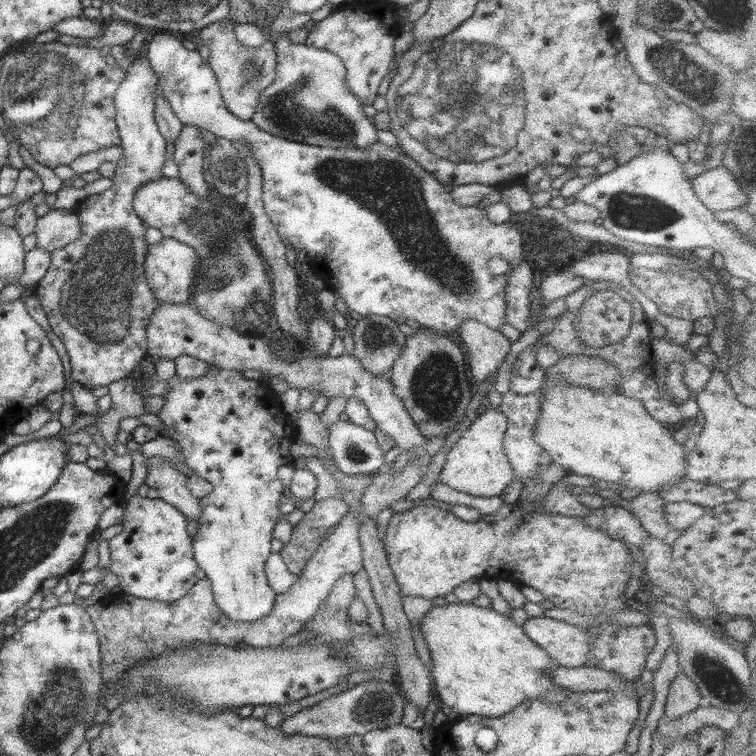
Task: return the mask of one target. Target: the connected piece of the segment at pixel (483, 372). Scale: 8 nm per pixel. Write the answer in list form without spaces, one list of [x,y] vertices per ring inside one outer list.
[[[464,319],[460,323],[460,332],[458,333],[461,336],[460,340],[466,346],[467,366],[471,369],[472,376],[475,380],[481,380],[486,385],[495,376],[498,367],[504,363],[510,352],[510,339],[503,335],[501,331],[496,331],[476,319]]]

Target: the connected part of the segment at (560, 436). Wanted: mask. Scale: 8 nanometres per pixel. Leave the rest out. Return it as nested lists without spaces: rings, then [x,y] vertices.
[[[550,374],[543,380],[546,392],[540,417],[535,427],[535,441],[544,448],[552,461],[564,467],[568,474],[590,476],[604,482],[617,482],[628,488],[656,492],[672,486],[686,477],[687,454],[683,444],[676,443],[668,428],[658,423],[638,401],[612,391],[592,390],[568,385],[564,378]]]

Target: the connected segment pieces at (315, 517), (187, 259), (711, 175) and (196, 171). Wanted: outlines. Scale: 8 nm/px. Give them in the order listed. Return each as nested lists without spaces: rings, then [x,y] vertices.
[[[329,497],[316,501],[304,518],[293,526],[292,539],[279,552],[292,574],[298,575],[298,578],[302,576],[306,563],[312,560],[322,545],[318,538],[330,527],[339,524],[348,512],[348,504],[343,499]]]
[[[163,237],[162,242],[154,246],[150,244],[144,256],[144,271],[146,271],[148,286],[158,301],[193,306],[190,304],[190,298],[194,292],[194,278],[198,276],[198,264],[200,259],[193,247],[182,244],[178,240]]]
[[[723,164],[694,177],[691,182],[696,196],[712,213],[733,210],[750,203],[746,191]]]
[[[190,124],[184,125],[175,142],[174,162],[178,166],[178,177],[188,189],[201,199],[208,200],[208,186],[204,181],[202,166],[207,144],[201,129]]]

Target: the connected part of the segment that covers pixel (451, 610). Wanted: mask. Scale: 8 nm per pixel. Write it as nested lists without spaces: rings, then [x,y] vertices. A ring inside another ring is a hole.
[[[446,603],[432,606],[424,614],[420,630],[426,638],[433,661],[433,690],[438,704],[444,705],[461,717],[480,715],[488,718],[498,718],[514,710],[515,706],[526,700],[544,700],[544,702],[560,702],[571,695],[568,689],[554,684],[550,679],[551,671],[558,665],[522,630],[522,625],[514,623],[511,617],[506,617],[492,608],[482,608],[470,603]]]

